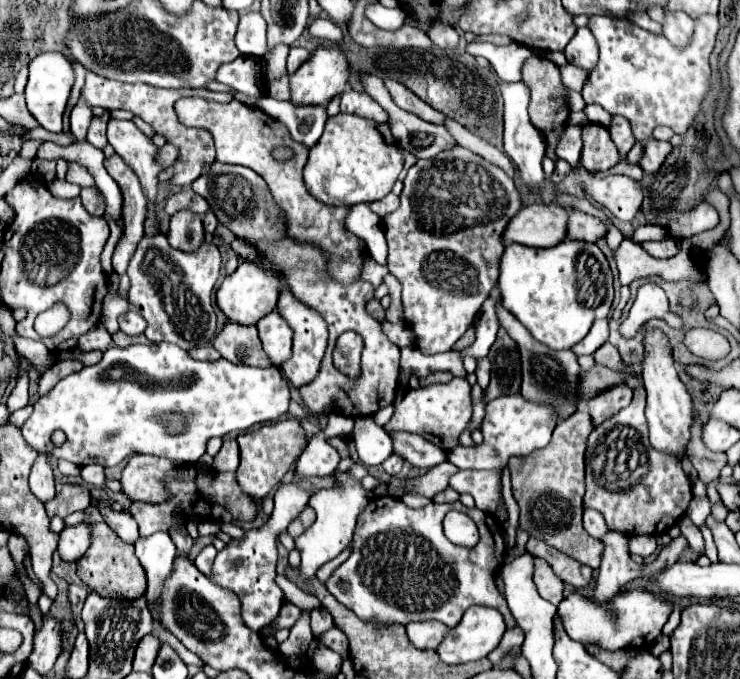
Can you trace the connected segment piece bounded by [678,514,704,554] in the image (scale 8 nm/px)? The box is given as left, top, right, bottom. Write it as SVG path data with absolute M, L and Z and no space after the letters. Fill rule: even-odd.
M686 514L678 521L678 526L681 534L687 539L690 550L696 554L704 554L704 538L702 538L698 526L693 524Z

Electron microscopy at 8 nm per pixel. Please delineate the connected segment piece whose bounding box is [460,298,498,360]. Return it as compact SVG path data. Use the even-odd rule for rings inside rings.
M488 298L484 304L482 304L482 310L480 310L480 316L476 320L476 340L472 346L464 348L460 352L462 358L466 356L472 356L476 360L484 358L490 350L490 346L494 344L496 340L496 332L498 332L498 320L496 320L496 312L494 312L494 302Z

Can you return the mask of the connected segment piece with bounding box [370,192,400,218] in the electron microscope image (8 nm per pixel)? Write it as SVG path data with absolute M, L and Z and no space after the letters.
M390 192L386 198L382 198L382 200L370 204L372 212L376 212L380 218L384 218L384 216L390 214L390 212L394 212L398 206L400 206L400 198L398 198L396 194L392 194L392 192Z

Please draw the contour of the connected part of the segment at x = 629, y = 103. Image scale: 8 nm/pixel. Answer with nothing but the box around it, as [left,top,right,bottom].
[582,14,720,142]

